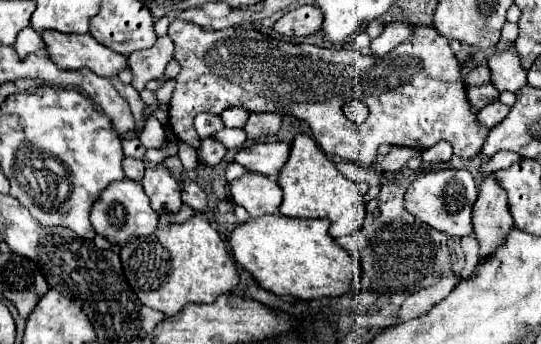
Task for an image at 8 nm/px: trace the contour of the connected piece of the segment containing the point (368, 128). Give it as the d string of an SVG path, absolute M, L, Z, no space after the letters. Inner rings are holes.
M172 20L170 22L170 28L168 28L168 36L172 38L174 42L174 60L180 64L180 74L176 76L176 88L174 88L174 94L172 94L172 100L170 100L170 108L168 108L168 122L170 122L170 128L172 132L178 136L178 140L190 144L199 153L199 147L201 139L198 136L196 130L194 130L194 118L196 114L200 112L208 112L208 114L222 114L222 110L226 108L232 108L232 106L240 106L240 108L246 108L250 112L280 112L280 114L292 114L300 120L306 120L312 128L312 136L314 140L320 144L320 148L328 154L328 156L336 156L336 158L342 158L342 160L352 160L356 164L362 164L362 166L370 166L374 162L374 156L376 156L376 150L382 142L386 144L392 144L392 146L408 146L408 148L414 148L414 150L428 150L430 146L434 146L436 142L440 140L446 140L452 144L454 148L454 154L458 158L472 158L476 156L476 152L480 152L480 146L486 138L486 134L490 132L486 126L482 126L476 118L476 112L474 108L470 106L468 102L468 94L466 94L466 88L464 88L464 82L462 82L462 64L456 60L454 52L450 50L448 46L448 40L438 36L432 28L428 26L412 26L412 38L398 44L396 48L402 48L402 56L392 56L392 54L386 54L384 58L374 58L374 56L362 56L358 50L344 50L344 48L318 48L318 46L310 46L310 44L292 44L292 42L286 42L286 40L258 40L258 32L256 30L244 30L244 28L224 28L224 30L204 30L200 28L198 24L194 22L184 22L184 20ZM348 92L350 92L350 100L362 100L368 104L370 108L370 116L364 124L354 124L350 122L344 112L342 112L342 104L346 104L348 100Z

